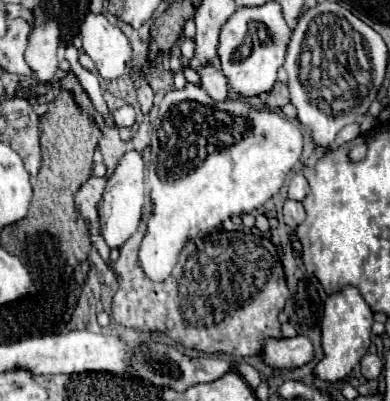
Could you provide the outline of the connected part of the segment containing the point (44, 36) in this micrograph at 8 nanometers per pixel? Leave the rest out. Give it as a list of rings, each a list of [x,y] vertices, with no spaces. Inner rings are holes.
[[[48,19],[36,23],[30,33],[30,43],[26,49],[26,63],[36,75],[38,83],[50,83],[58,71],[58,45],[60,45],[60,27],[56,21]]]

